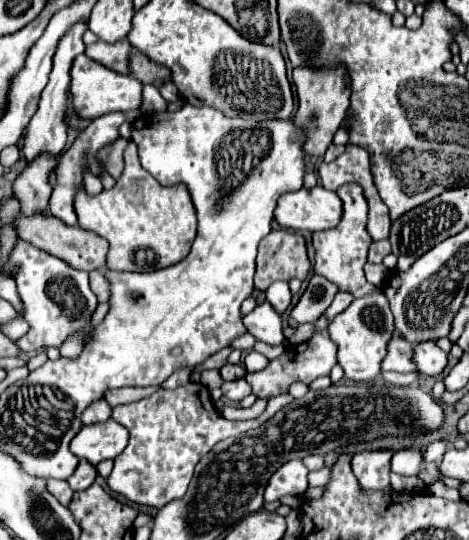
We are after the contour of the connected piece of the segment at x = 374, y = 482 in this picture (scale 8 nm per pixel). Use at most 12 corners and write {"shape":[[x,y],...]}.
{"shape":[[390,451],[354,455],[364,491],[390,487]]}

